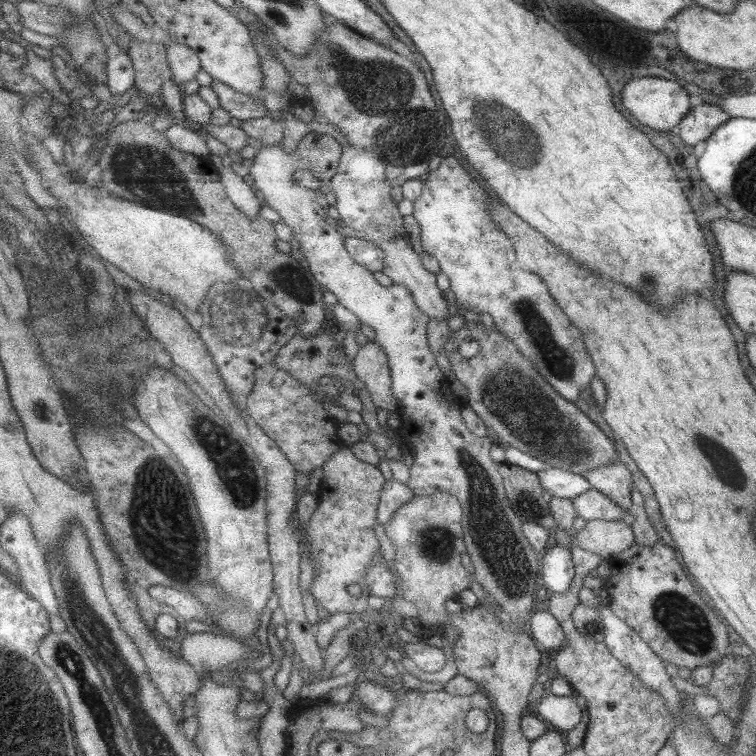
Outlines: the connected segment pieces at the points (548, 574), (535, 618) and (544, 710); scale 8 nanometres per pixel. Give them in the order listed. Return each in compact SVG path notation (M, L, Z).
M554 545L548 552L540 554L539 577L548 595L561 596L573 582L574 564L568 548Z
M532 611L529 630L531 630L530 637L537 640L536 642L541 644L543 648L558 650L566 639L555 617L547 611Z
M548 693L539 698L537 716L547 720L564 734L566 731L582 727L585 719L575 699L569 696L555 696Z

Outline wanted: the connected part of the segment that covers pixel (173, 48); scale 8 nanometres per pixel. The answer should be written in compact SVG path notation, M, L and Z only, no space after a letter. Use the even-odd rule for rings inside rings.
M166 42L166 61L176 85L191 80L200 71L199 59L182 42Z

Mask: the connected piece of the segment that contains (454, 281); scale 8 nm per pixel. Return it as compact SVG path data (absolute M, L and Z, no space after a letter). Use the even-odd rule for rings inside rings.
M443 157L437 168L428 171L423 177L423 192L412 201L412 216L420 228L422 252L437 260L440 271L448 277L449 288L454 293L456 302L476 315L488 314L493 319L493 328L501 331L503 337L507 337L517 347L523 359L533 363L543 381L552 386L559 396L572 402L578 392L587 389L595 378L591 357L586 352L583 340L579 340L579 332L571 326L561 309L555 306L553 298L547 292L547 286L543 286L543 282L535 274L523 270L515 262L511 242L491 224L483 194L485 192L481 184L461 167L457 157Z

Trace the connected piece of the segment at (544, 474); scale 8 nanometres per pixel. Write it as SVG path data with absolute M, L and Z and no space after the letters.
M549 467L536 473L539 486L552 497L573 499L590 488L584 475Z

